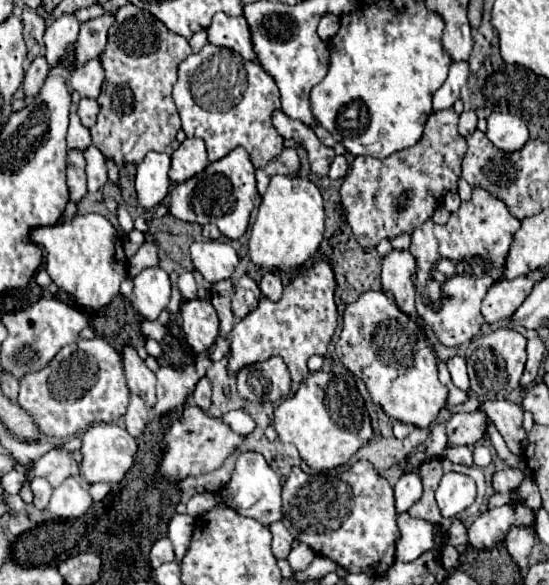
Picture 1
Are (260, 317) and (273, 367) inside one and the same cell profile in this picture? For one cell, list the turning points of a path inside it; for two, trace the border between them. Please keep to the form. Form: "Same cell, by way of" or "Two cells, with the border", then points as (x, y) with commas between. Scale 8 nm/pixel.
Two cells, with the border (236, 375), (243, 366), (262, 362), (267, 360), (267, 358), (271, 358), (271, 356), (280, 356), (289, 369), (292, 381)

